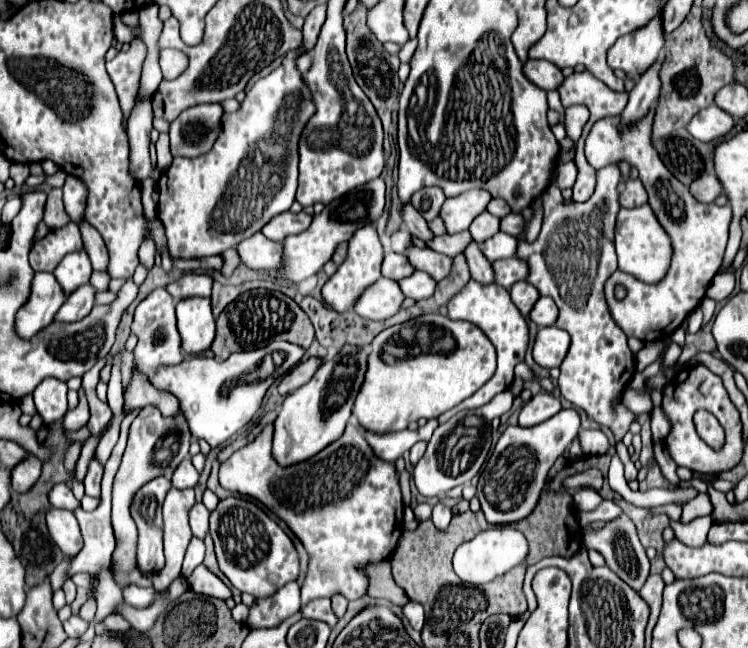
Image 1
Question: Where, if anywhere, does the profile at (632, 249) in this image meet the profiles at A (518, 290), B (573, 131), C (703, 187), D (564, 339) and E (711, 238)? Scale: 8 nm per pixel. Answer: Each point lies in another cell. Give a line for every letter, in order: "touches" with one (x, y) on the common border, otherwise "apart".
A: apart
B: apart
C: apart
D: apart
E: touches (671, 257)

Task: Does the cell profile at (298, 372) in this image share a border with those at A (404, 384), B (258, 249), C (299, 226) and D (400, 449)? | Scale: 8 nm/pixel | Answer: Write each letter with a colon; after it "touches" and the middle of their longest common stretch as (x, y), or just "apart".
A: apart
B: apart
C: apart
D: apart

